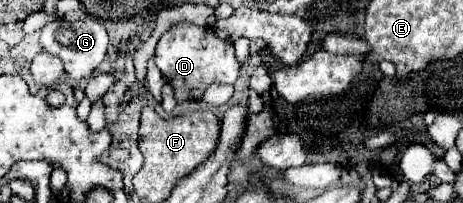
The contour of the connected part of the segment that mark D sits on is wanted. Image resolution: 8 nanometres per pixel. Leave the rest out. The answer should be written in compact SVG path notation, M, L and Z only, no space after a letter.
M188 22L172 26L170 30L166 30L162 34L162 38L156 44L154 62L162 70L164 78L174 86L178 102L200 100L202 92L212 82L234 84L238 78L238 70L240 70L232 42L218 40L212 32L212 28L196 26L196 24L188 24Z

